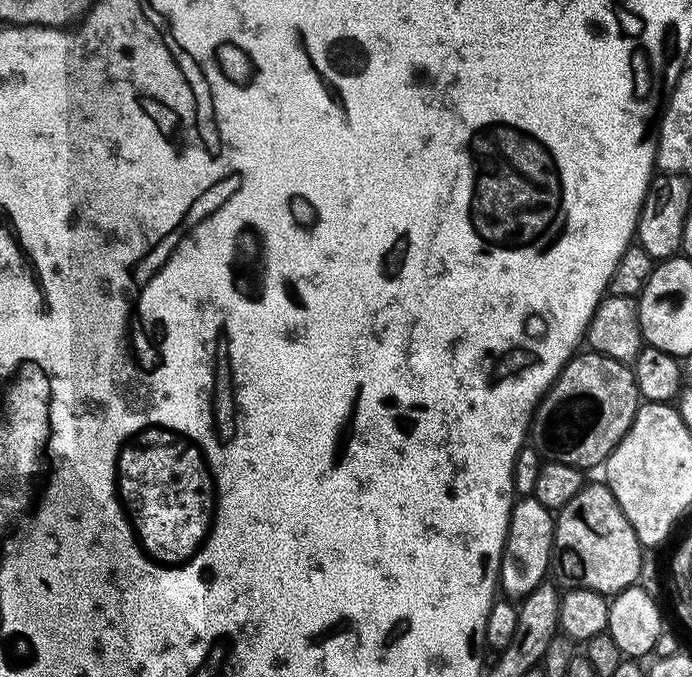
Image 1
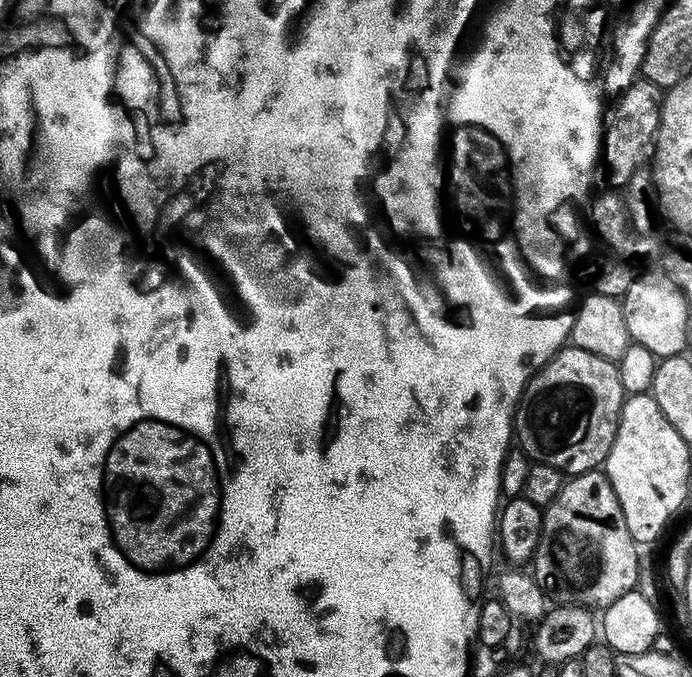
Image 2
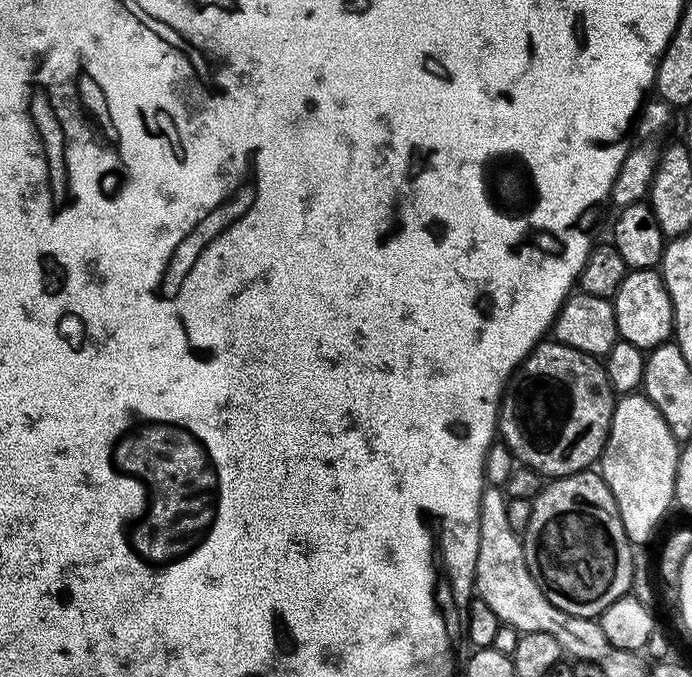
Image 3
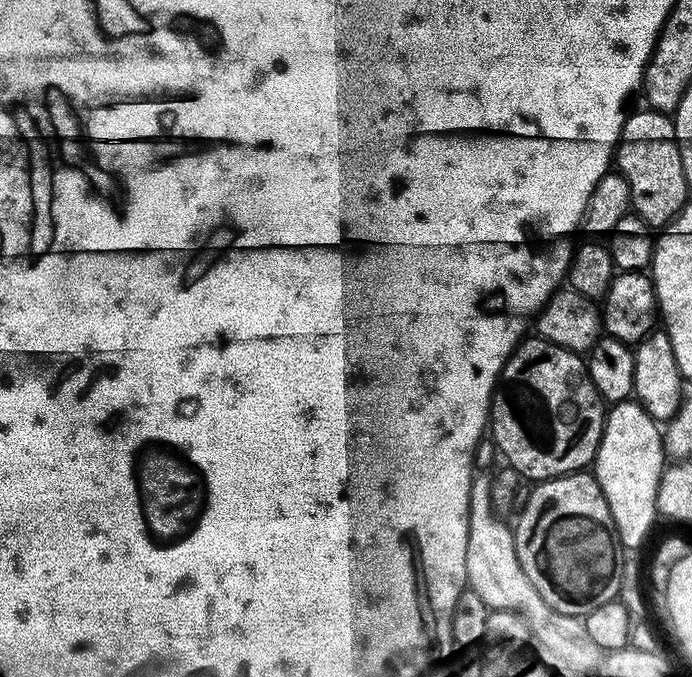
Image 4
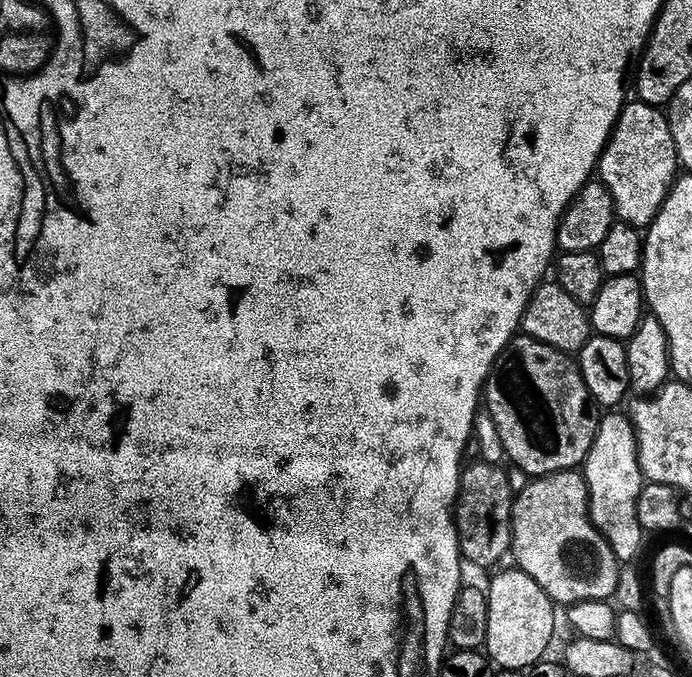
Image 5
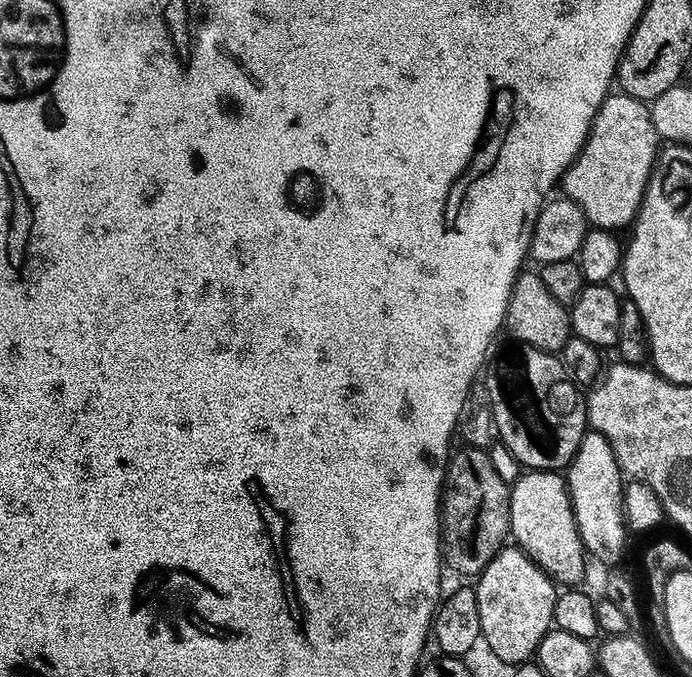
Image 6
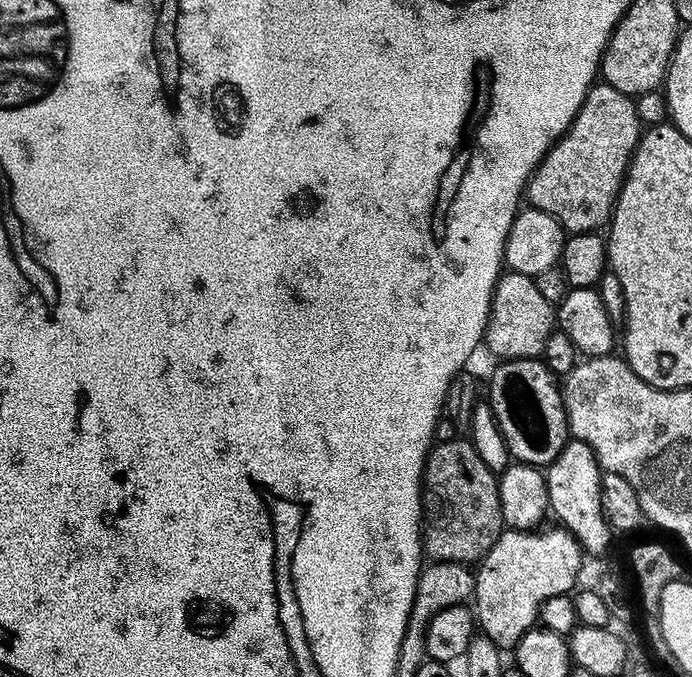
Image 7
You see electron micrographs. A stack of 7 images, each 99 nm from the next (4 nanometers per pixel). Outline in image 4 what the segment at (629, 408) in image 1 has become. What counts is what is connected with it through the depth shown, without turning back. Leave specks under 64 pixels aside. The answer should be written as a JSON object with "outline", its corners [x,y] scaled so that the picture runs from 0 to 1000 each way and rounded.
{"outline":[[[785,499],[753,501],[738,526],[728,533],[728,545],[717,564],[708,598],[708,644],[717,648],[733,690],[751,699],[759,710],[798,709],[827,697],[848,693],[861,677],[871,647],[876,597],[850,551],[845,527]]]}

